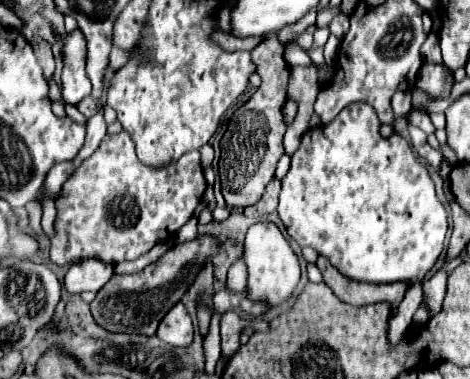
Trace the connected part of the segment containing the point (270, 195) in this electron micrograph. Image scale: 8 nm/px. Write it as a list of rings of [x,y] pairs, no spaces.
[[[274,178],[274,180],[266,186],[266,192],[264,192],[264,196],[260,198],[260,202],[256,204],[256,208],[258,208],[260,214],[262,214],[262,212],[274,212],[274,210],[276,210],[276,206],[278,206],[278,192],[280,192],[280,180]]]

